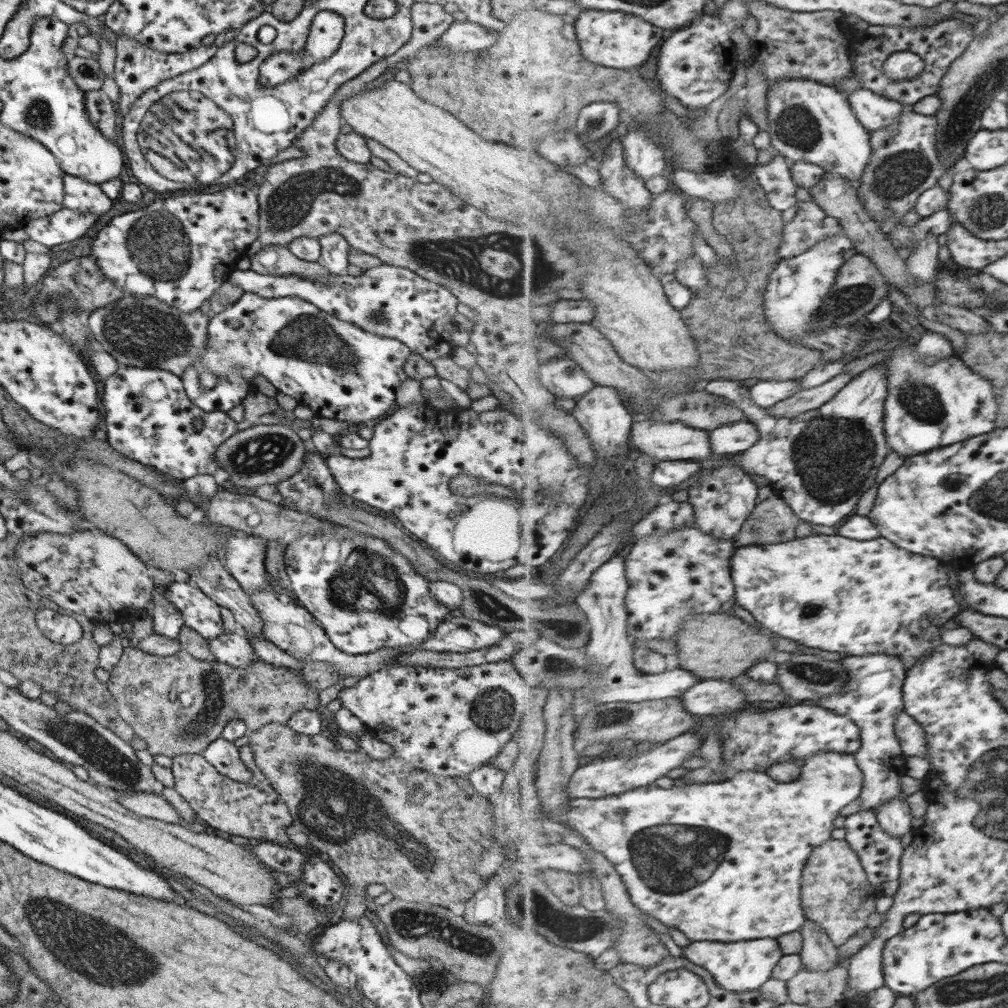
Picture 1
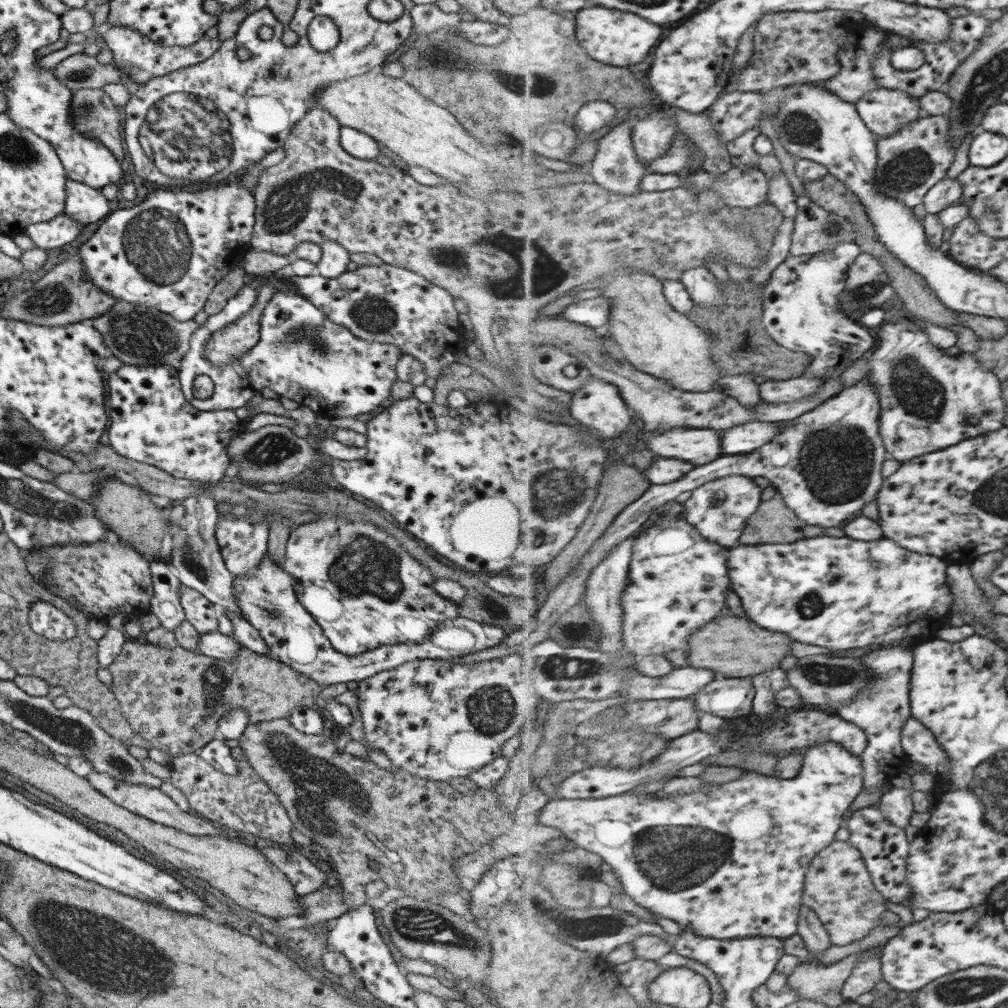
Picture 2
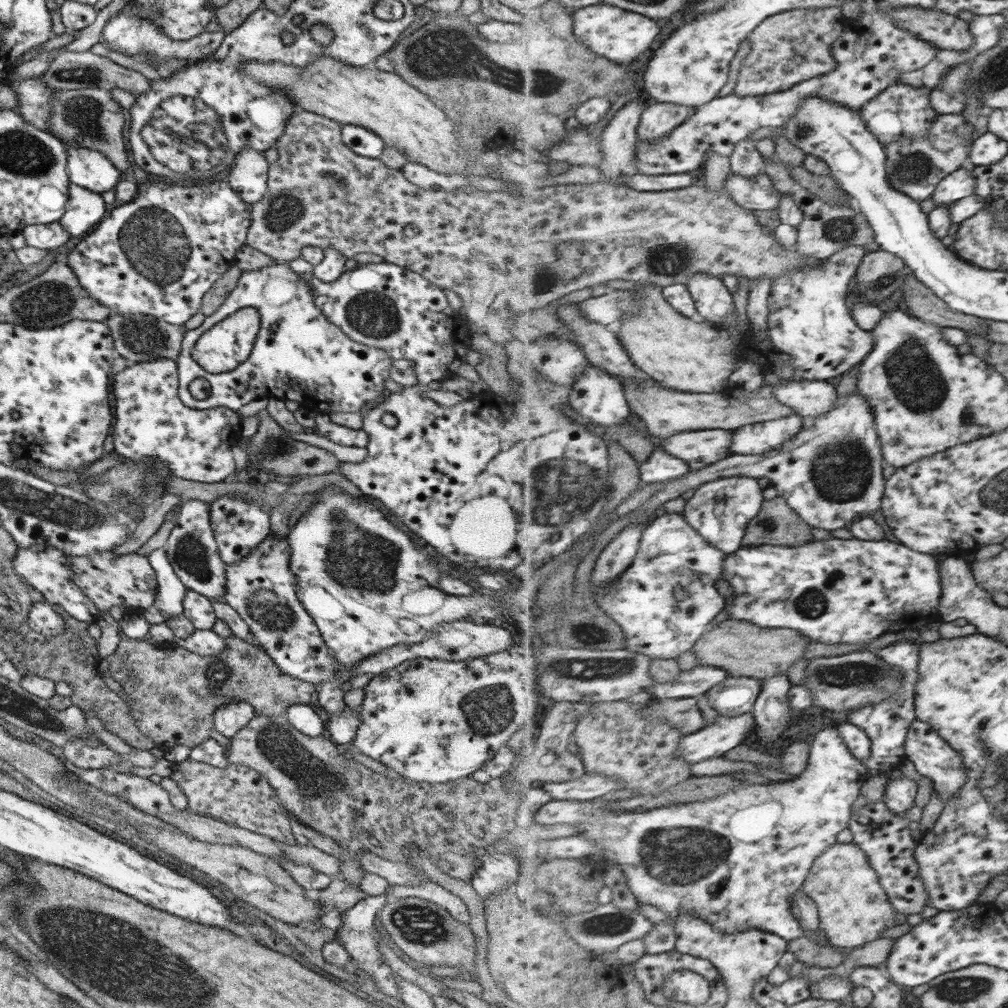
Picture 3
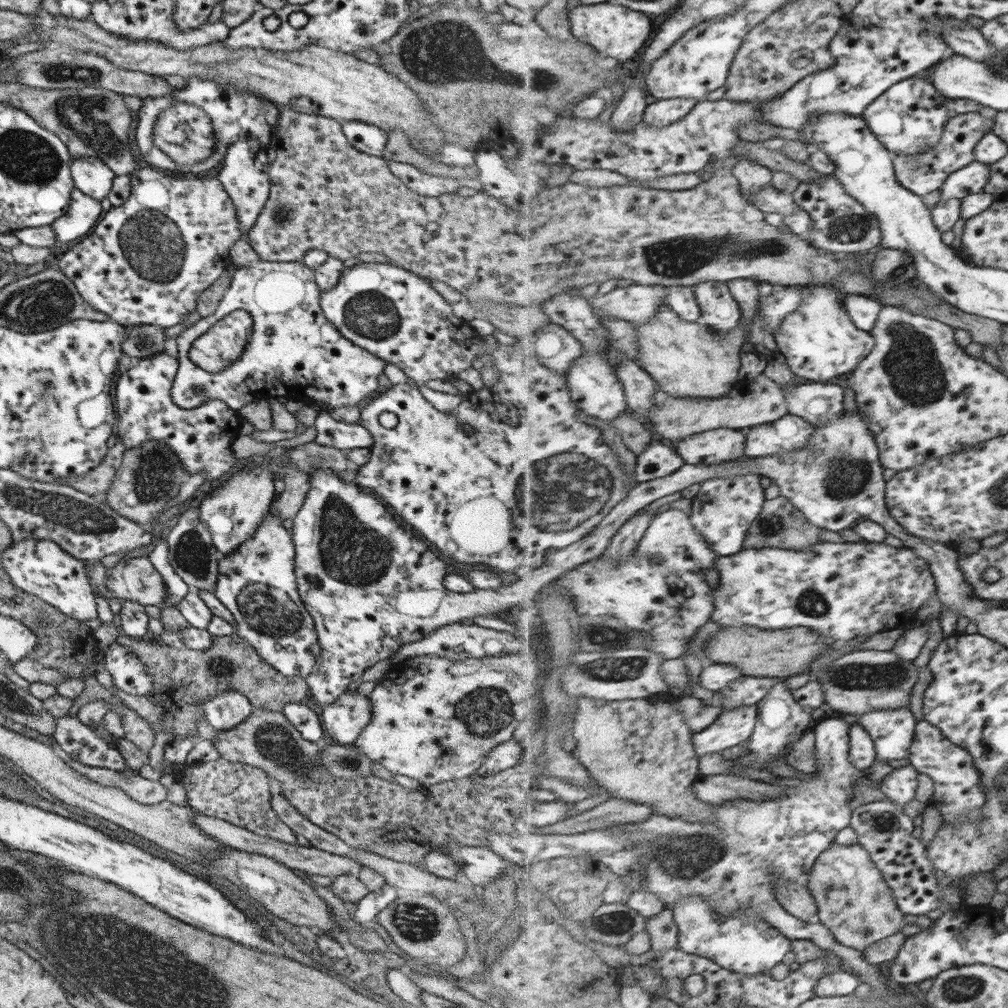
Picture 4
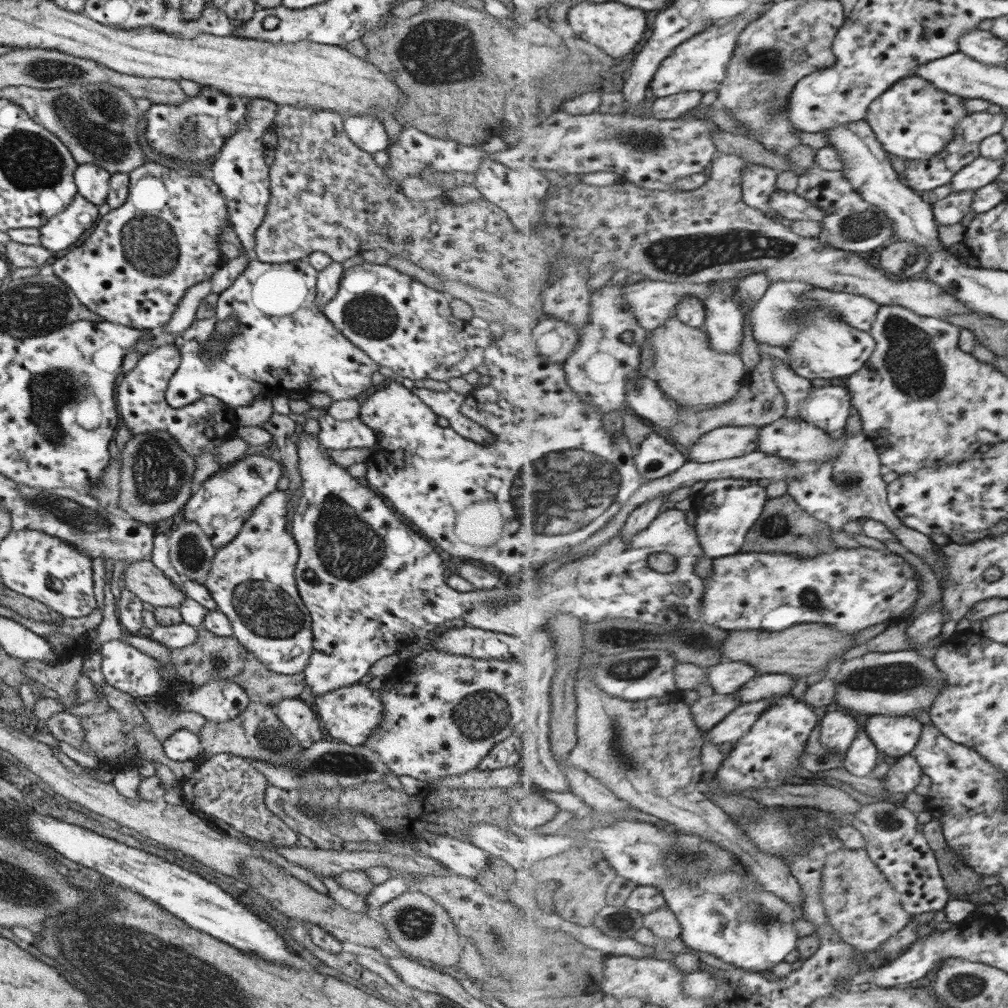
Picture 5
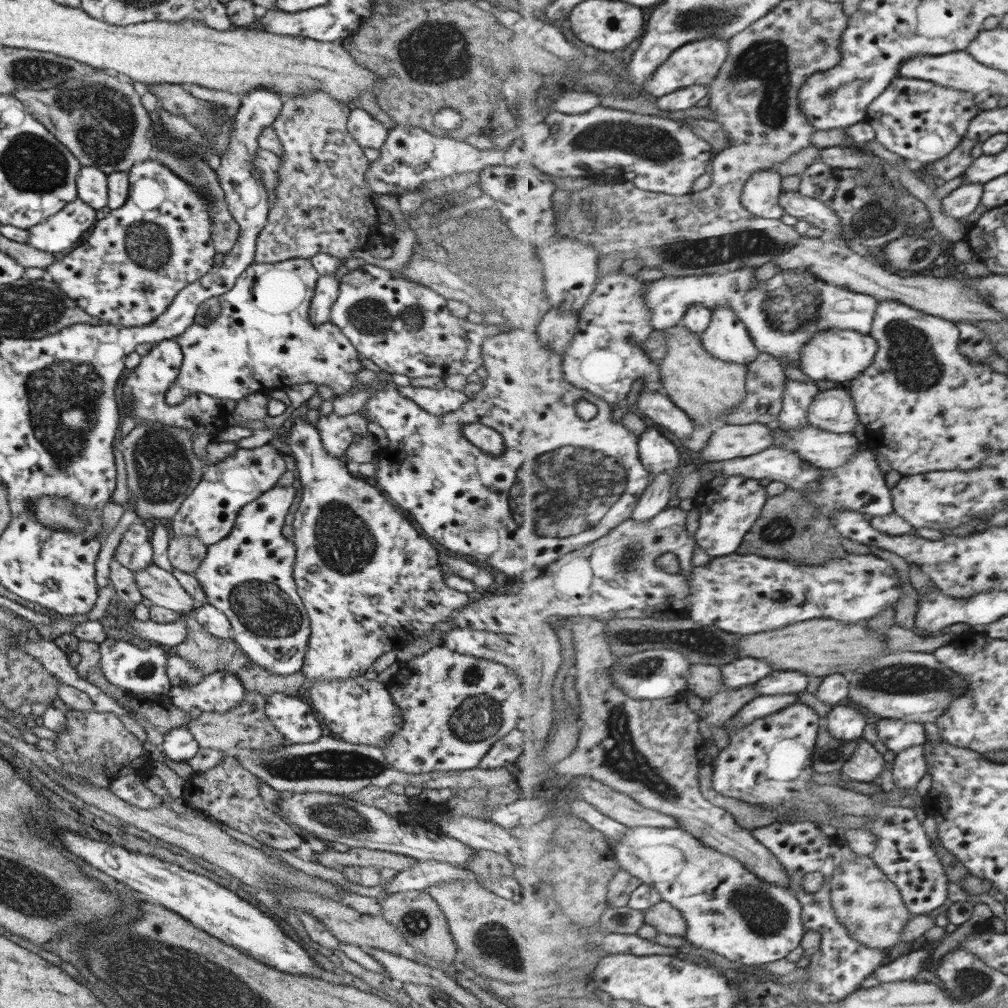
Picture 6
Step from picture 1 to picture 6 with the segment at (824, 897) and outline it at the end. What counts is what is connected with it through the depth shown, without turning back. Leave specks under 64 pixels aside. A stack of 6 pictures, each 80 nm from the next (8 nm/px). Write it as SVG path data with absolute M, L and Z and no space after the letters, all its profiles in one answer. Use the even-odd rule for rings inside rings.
M857 855L854 859L849 864L841 864L838 869L835 869L833 880L828 883L831 887L832 905L839 918L839 923L843 923L846 926L849 934L855 940L861 941L869 948L885 950L893 948L893 946L897 946L902 941L906 926L915 915L907 908L899 887L890 880L890 877L883 872L883 869L878 867L870 855Z

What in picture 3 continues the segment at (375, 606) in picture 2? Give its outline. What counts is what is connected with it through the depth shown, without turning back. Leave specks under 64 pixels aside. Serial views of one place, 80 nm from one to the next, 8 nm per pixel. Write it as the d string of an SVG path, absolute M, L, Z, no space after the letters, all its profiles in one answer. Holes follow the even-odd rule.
M323 493L288 531L288 568L296 578L295 594L313 619L329 656L340 666L334 678L315 684L317 700L326 712L340 712L345 703L339 685L351 680L354 666L367 656L395 645L415 644L437 625L463 621L465 616L493 620L525 606L534 606L534 586L515 590L453 596L438 589L440 572L425 548L415 546L364 497Z

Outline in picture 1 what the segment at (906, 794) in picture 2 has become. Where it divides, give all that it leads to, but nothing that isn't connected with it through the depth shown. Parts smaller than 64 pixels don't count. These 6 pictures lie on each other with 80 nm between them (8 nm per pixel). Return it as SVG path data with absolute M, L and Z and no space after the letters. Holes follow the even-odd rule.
M906 795L898 796L886 802L877 810L882 828L891 836L905 836L913 830L913 815Z

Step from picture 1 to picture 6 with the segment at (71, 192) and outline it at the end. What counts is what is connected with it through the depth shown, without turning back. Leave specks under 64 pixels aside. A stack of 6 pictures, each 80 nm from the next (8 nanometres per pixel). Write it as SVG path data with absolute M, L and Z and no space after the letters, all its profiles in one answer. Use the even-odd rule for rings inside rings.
M76 198L59 212L48 216L43 222L25 228L28 237L23 243L49 254L76 246L81 236L94 225L95 211L94 208Z

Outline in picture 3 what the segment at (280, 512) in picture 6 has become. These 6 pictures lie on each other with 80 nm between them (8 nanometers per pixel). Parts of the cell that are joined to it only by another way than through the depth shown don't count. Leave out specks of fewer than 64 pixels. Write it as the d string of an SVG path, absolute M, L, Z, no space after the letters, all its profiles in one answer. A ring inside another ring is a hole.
M268 532L256 548L239 562L225 564L222 597L237 611L254 636L255 644L281 672L312 685L320 684L334 678L340 666L333 656L329 656L318 628L295 594L297 582L288 568L289 555L286 536Z

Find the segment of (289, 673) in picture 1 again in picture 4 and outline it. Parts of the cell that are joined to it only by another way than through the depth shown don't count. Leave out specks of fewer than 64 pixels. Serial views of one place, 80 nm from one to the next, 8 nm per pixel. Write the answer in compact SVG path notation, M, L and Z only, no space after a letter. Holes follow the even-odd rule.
M122 633L114 641L139 658L151 676L151 690L146 696L164 710L162 729L170 732L174 739L182 736L198 738L197 721L203 718L200 704L205 704L212 696L224 690L242 694L252 707L275 712L281 711L284 704L306 701L308 684L304 677L280 675L234 633L224 637L212 636L212 646L205 651L171 648L158 640L153 643L153 640L148 641L148 637L140 639Z

